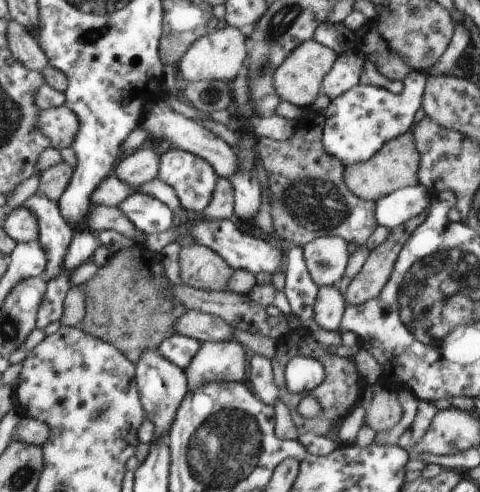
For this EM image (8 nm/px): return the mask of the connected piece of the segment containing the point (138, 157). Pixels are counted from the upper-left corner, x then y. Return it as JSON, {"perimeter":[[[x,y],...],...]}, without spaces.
{"perimeter":[[[142,148],[118,162],[113,173],[128,186],[138,188],[160,176],[160,162],[160,156],[154,148]]]}

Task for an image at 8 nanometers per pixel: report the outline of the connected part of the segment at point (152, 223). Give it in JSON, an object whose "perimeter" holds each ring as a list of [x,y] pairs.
{"perimeter":[[[144,192],[130,194],[118,204],[118,208],[144,235],[166,232],[172,226],[172,210]]]}

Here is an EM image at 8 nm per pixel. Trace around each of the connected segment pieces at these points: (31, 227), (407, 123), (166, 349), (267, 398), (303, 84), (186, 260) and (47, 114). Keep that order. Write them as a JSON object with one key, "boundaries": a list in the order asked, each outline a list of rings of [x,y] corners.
{"boundaries":[[[[18,207],[10,210],[6,220],[1,221],[4,232],[15,243],[36,242],[40,240],[38,232],[38,220],[28,208]]],[[[410,72],[403,80],[404,88],[400,94],[377,86],[356,85],[343,95],[331,99],[322,113],[325,121],[321,139],[325,151],[340,160],[344,167],[370,160],[386,142],[411,130],[414,116],[421,107],[426,78],[425,72]]],[[[173,335],[161,342],[156,348],[166,360],[178,365],[178,368],[187,369],[193,358],[200,352],[202,342],[186,335]]],[[[255,354],[248,360],[250,362],[250,370],[248,370],[248,378],[250,378],[250,386],[253,387],[254,394],[262,399],[262,402],[276,404],[280,399],[282,389],[276,386],[274,382],[273,366],[270,358],[261,354]]],[[[314,38],[297,46],[282,62],[282,66],[278,66],[278,70],[273,72],[274,90],[278,90],[280,100],[295,104],[302,110],[310,108],[314,100],[321,94],[320,86],[322,86],[326,74],[332,70],[338,55],[334,50],[320,44]]],[[[192,242],[179,252],[180,278],[198,289],[229,292],[228,280],[235,270],[210,247]]],[[[67,105],[60,108],[42,109],[38,130],[50,138],[56,150],[69,149],[81,132],[81,120]]]]}

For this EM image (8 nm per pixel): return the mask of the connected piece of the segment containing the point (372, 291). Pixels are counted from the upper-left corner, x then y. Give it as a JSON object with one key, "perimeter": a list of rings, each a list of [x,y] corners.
{"perimeter":[[[424,209],[418,216],[390,230],[388,238],[370,251],[368,259],[343,294],[345,306],[362,306],[382,292],[390,278],[399,251],[407,238],[426,220]]]}

